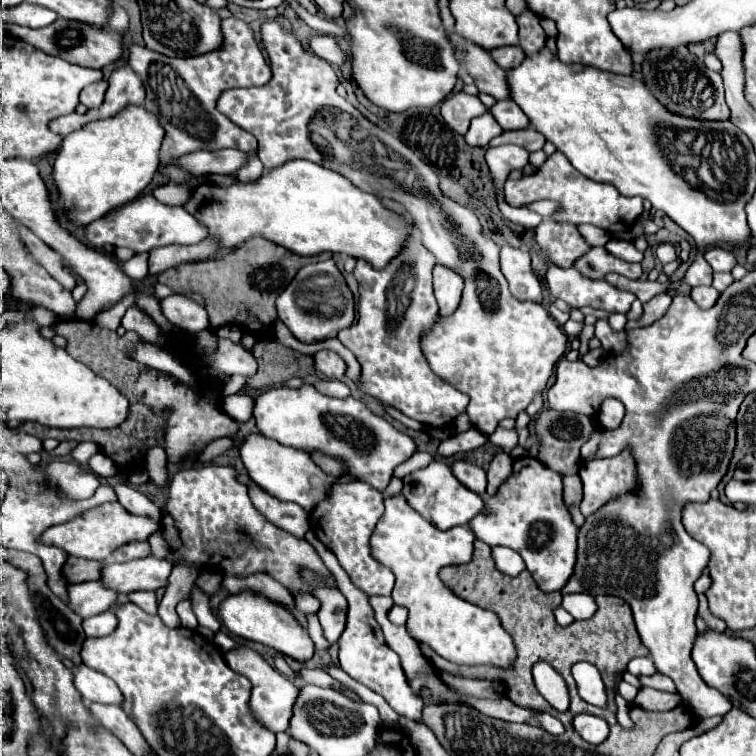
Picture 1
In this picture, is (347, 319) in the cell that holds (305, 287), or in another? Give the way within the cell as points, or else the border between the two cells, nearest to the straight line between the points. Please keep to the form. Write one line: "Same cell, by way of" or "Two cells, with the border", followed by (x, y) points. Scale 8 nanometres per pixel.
Same cell, by way of (345, 302)

